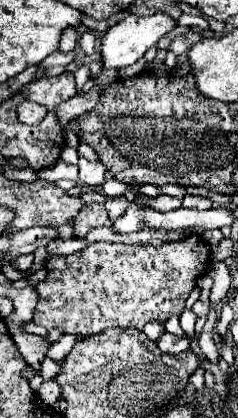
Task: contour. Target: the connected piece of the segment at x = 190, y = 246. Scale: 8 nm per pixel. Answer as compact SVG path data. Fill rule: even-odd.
M195 233L179 241L163 243L161 247L99 241L93 245L87 245L85 249L77 253L71 253L65 257L63 255L51 257L47 261L45 267L49 269L49 277L37 283L39 303L37 303L33 321L47 329L59 327L63 333L73 333L81 337L101 333L109 327L143 329L145 323L149 321L157 321L157 319L167 321L171 315L179 315L185 309L185 301L189 293L195 289L197 279L209 271L209 265L211 265L209 247Z

